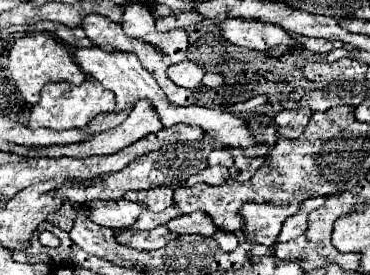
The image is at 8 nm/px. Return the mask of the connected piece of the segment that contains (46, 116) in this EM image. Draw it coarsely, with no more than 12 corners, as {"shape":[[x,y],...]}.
{"shape":[[101,82],[47,84],[29,128],[83,128],[115,110]]}

